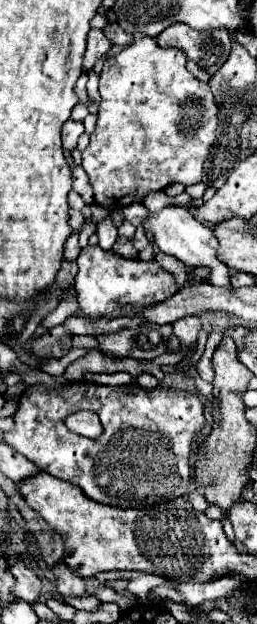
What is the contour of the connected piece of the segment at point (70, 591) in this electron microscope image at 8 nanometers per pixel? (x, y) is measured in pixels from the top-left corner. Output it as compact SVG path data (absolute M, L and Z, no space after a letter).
M59 564L53 568L55 576L57 576L57 592L61 594L61 598L81 598L81 596L87 596L85 592L85 584L83 584L83 578L79 578L77 574L73 574L73 570L69 570L65 564Z

